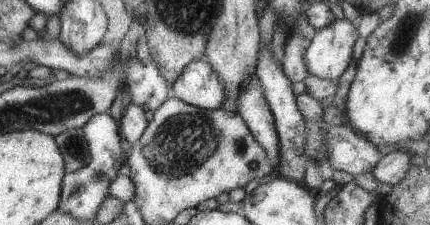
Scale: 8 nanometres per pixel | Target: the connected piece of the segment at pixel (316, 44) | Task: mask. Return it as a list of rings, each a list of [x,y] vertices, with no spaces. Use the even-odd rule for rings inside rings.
[[[345,17],[333,19],[307,42],[303,60],[309,75],[334,81],[352,59],[351,47],[358,40],[357,25]]]

